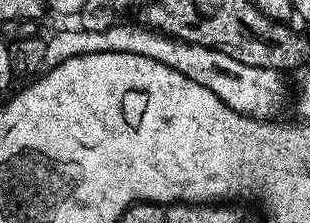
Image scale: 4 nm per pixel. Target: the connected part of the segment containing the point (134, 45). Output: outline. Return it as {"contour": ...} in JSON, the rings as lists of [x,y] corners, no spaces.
{"contour":[[[115,23],[106,31],[86,31],[79,27],[66,29],[46,42],[44,66],[59,65],[69,57],[80,55],[96,55],[97,53],[123,53],[124,55],[144,55],[144,59],[156,59],[156,63],[164,63],[164,67],[172,67],[172,71],[180,71],[180,75],[188,75],[200,87],[208,87],[212,95],[216,95],[228,107],[250,117],[274,119],[286,105],[286,96],[290,89],[281,72],[268,67],[252,67],[252,63],[240,63],[240,59],[232,59],[232,55],[224,55],[224,51],[216,51],[212,47],[204,47],[196,43],[181,41],[169,37],[167,33],[159,33],[157,29],[147,29],[141,23],[121,25]]]}

